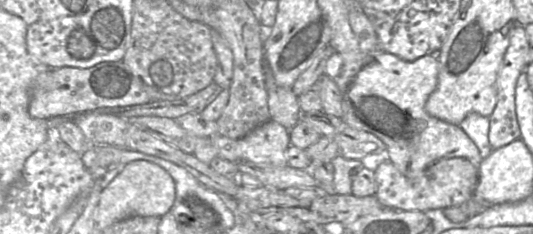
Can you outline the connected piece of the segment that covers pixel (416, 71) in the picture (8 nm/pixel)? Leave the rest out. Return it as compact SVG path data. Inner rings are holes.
M382 50L369 53L347 53L347 54L334 53L327 60L324 72L324 75L329 76L336 83L336 85L340 90L342 97L342 113L343 113L341 116L342 121L354 130L364 131L373 134L377 138L379 138L386 145L388 161L392 163L394 166L396 166L396 168L404 176L412 180L415 180L419 176L421 176L424 173L425 168L429 166L431 163L434 163L441 159L466 158L470 160L475 166L478 166L484 159L475 143L468 137L468 135L459 126L449 124L447 122L434 118L427 113L425 109L425 104L427 102L428 97L436 89L436 86L438 84L438 74L439 74L439 61L436 55L426 55L414 61L406 61L399 58L398 56L386 53Z

